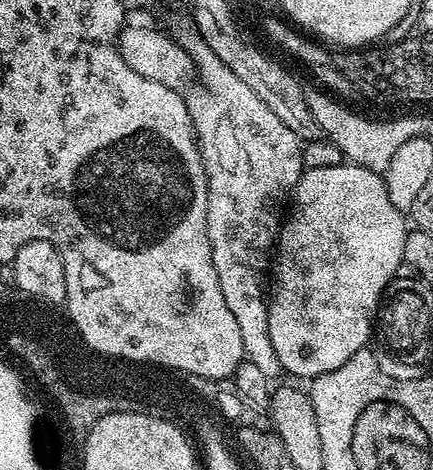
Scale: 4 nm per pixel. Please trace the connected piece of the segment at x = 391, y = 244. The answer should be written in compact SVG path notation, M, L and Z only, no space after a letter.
M341 163L342 165L322 165L319 169L307 168L299 177L297 184L292 190L292 201L294 197L294 210L290 218L281 222L276 248L272 253L272 273L274 269L274 294L271 292L268 297L266 310L268 311L268 339L272 341L272 348L276 351L276 359L280 359L283 370L294 377L306 377L313 379L324 375L328 371L336 371L352 355L356 355L364 348L372 337L372 326L377 314L379 304L386 292L386 286L395 280L396 274L402 265L402 252L408 232L408 221L404 218L403 210L397 209L391 202L386 190L385 180L372 170L364 168L363 165L353 163Z

